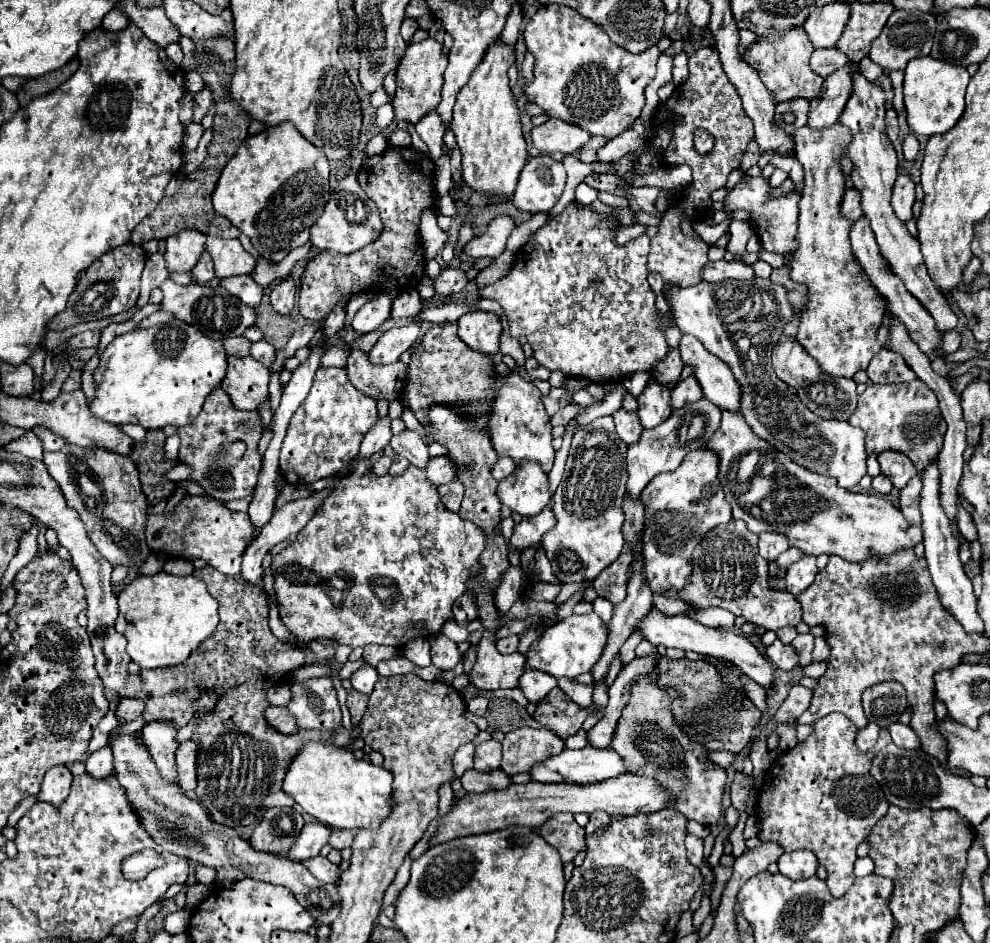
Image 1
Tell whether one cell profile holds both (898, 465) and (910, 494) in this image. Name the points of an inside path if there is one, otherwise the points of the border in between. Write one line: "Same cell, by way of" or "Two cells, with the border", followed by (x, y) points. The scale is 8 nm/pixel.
Two cells, with the border (900, 490), (902, 490), (908, 484), (908, 481), (912, 480), (913, 476), (916, 476), (920, 473)

